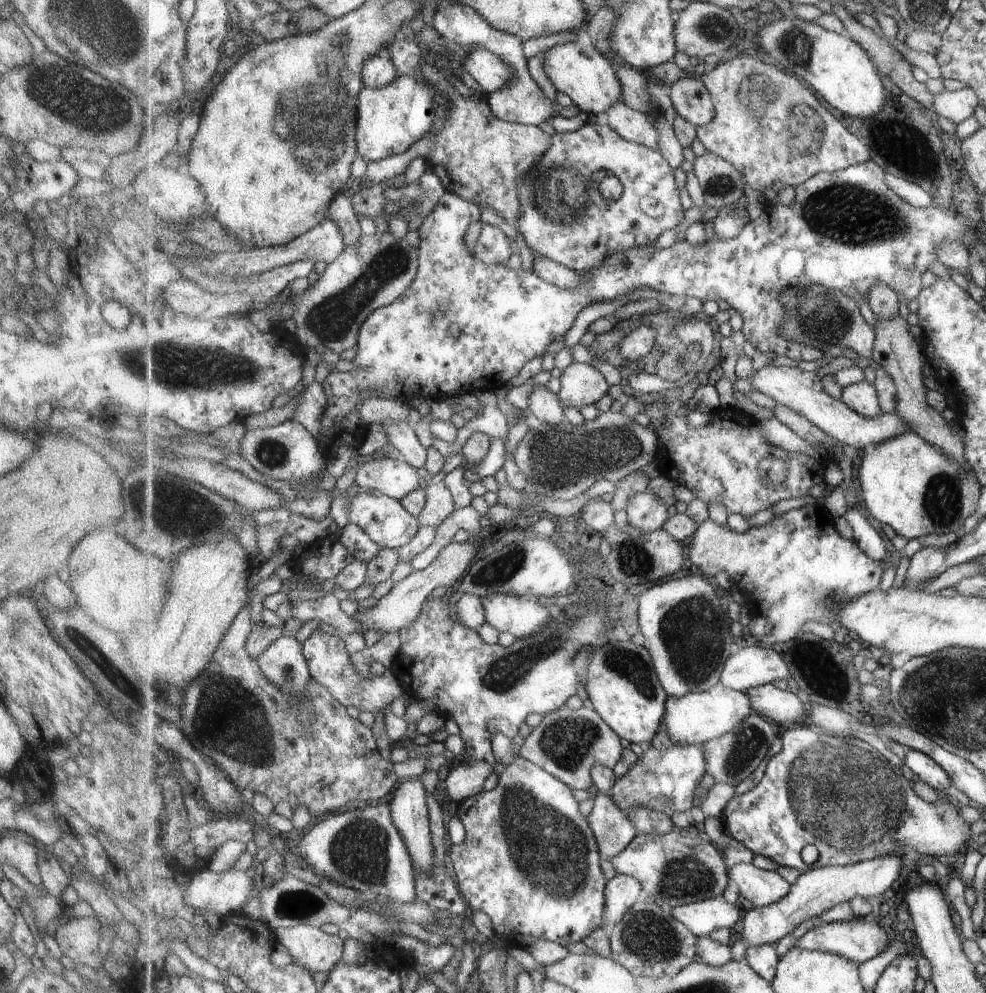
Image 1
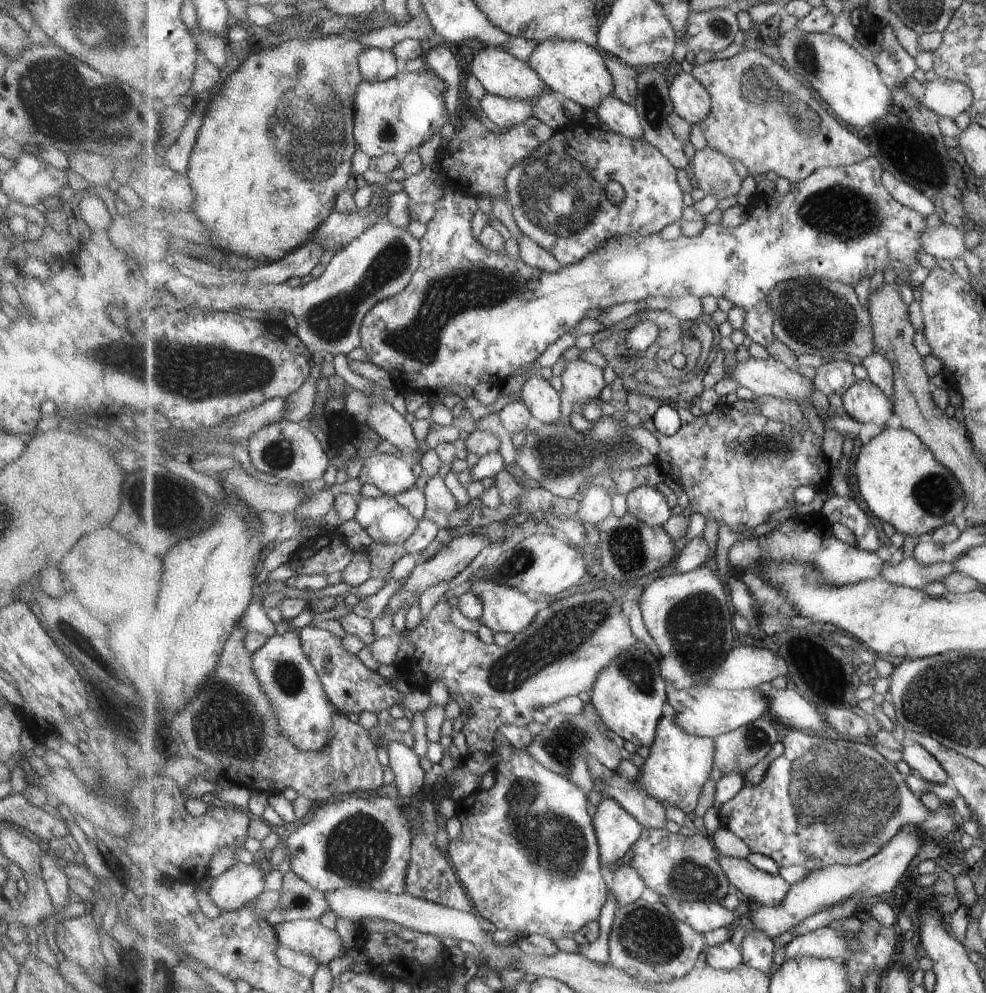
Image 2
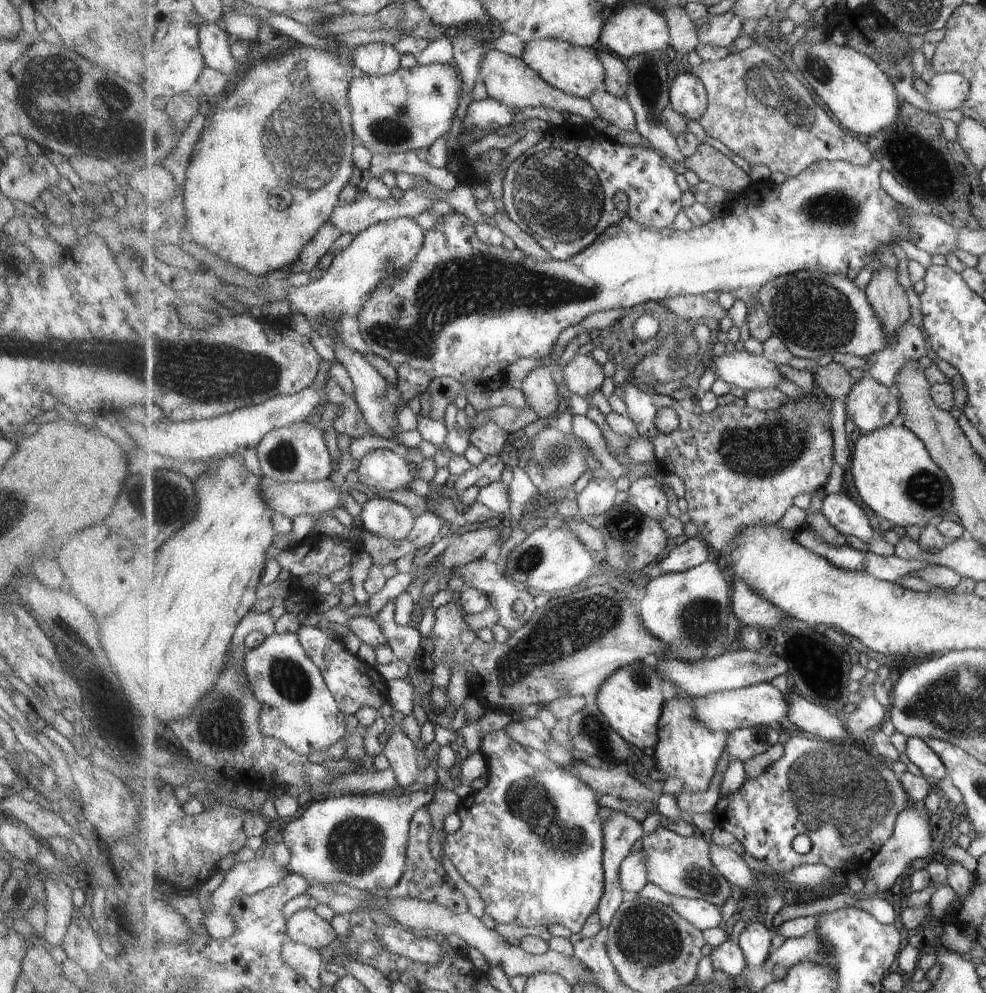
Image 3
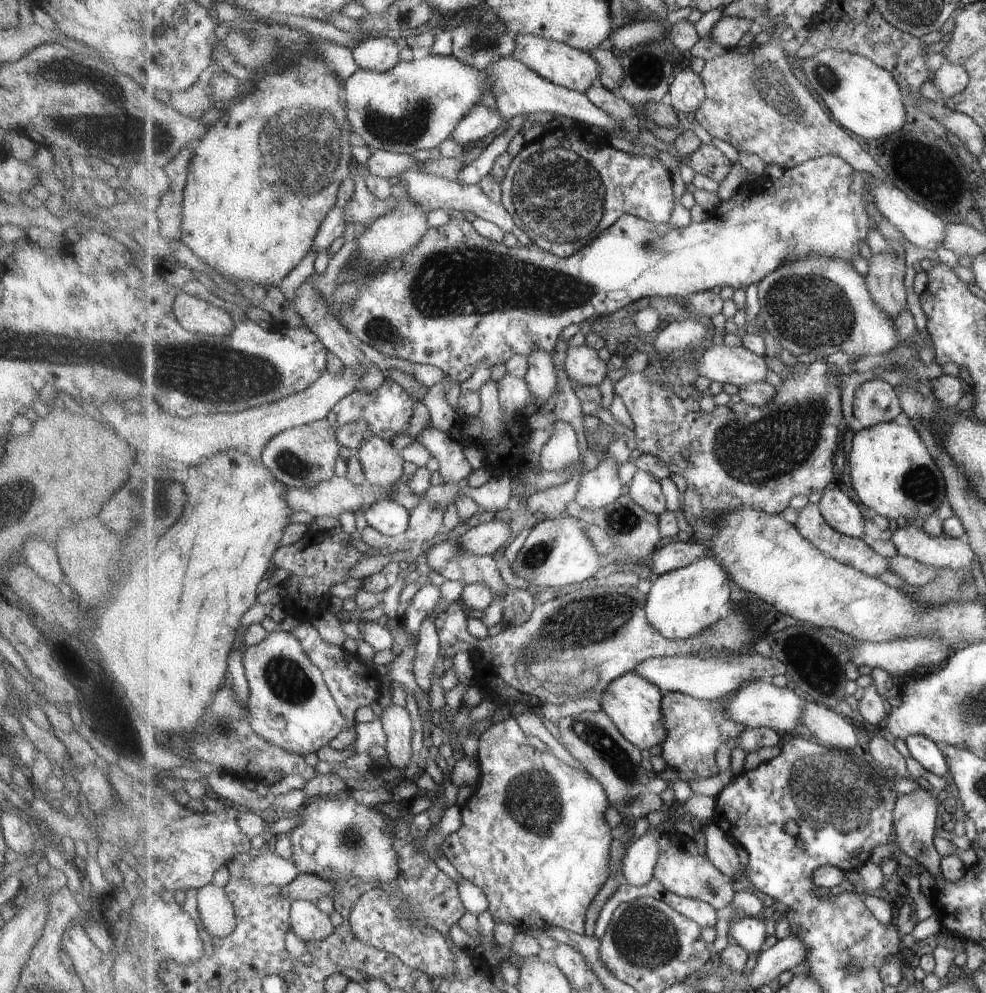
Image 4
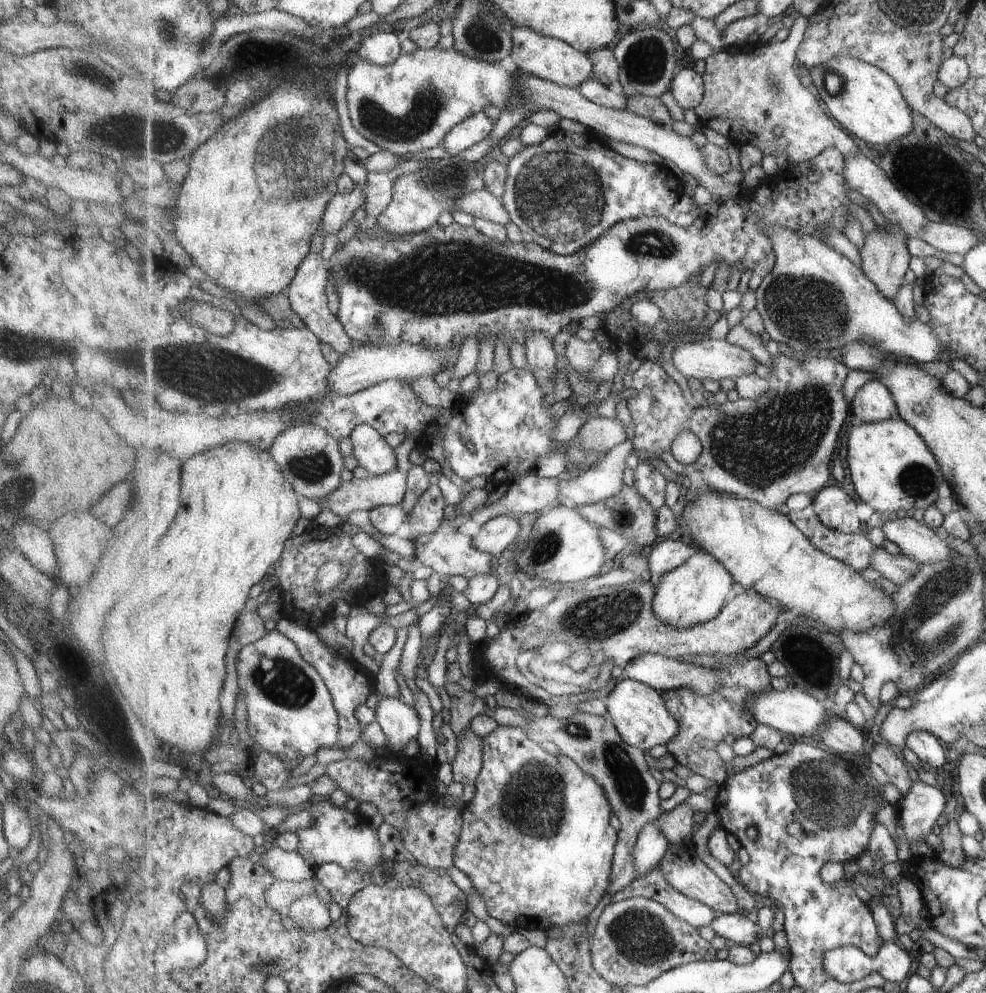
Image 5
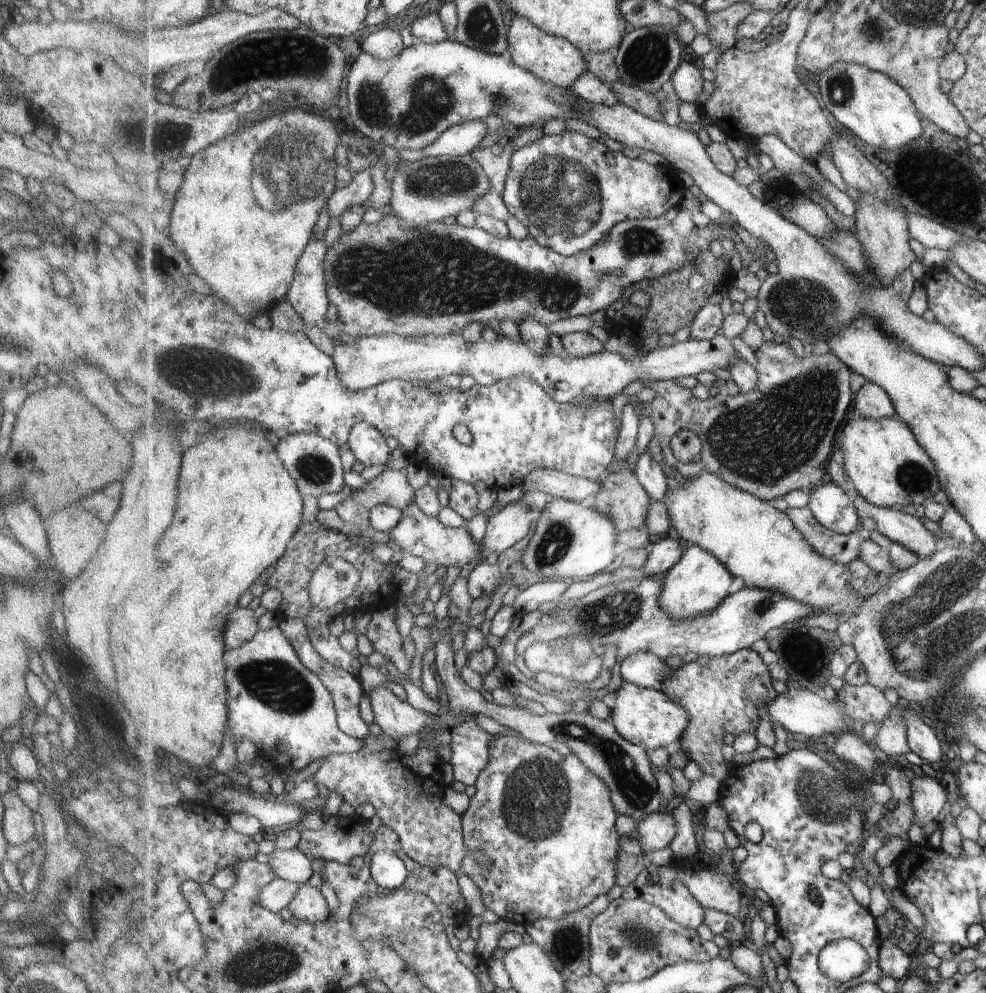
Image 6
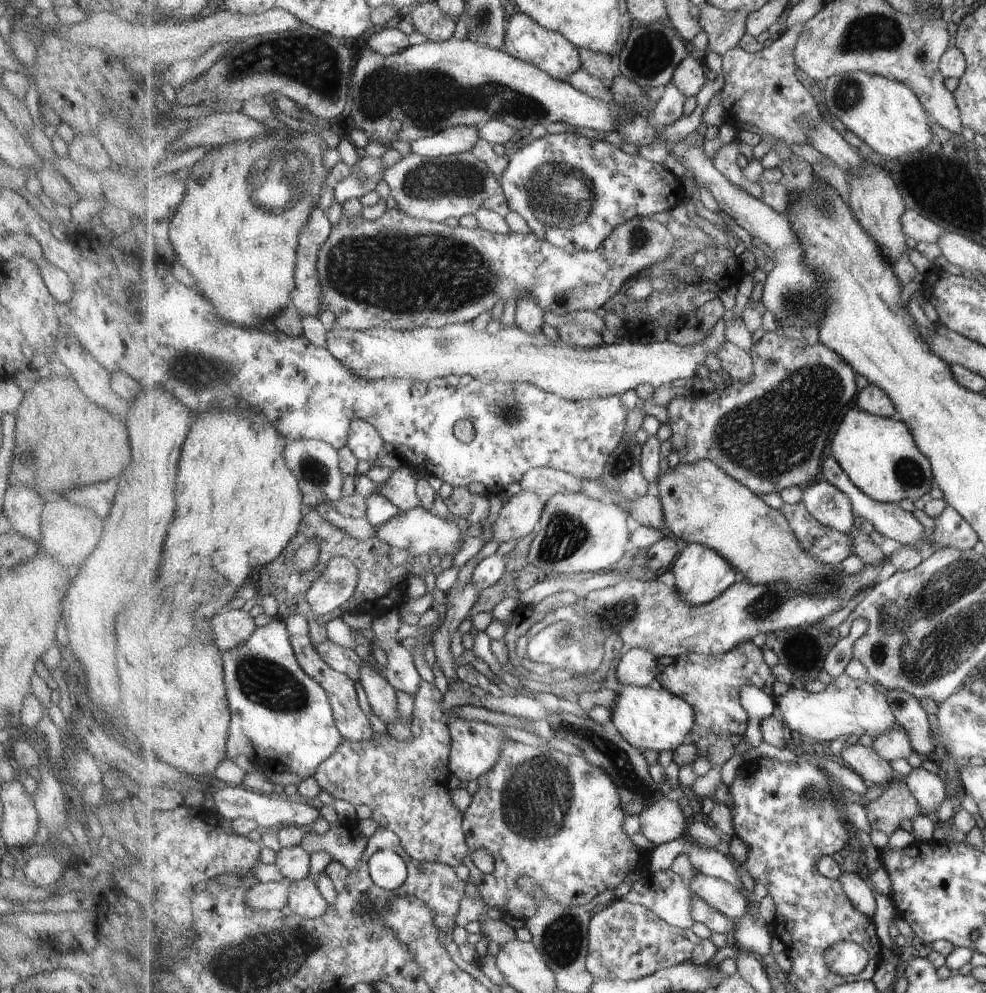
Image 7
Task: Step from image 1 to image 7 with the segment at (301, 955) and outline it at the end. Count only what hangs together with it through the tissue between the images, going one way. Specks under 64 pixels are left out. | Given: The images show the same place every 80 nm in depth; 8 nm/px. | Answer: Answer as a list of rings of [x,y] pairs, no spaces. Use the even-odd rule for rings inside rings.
[[[308,879],[292,881],[288,906],[293,914],[307,919],[323,916],[330,907],[319,888]]]

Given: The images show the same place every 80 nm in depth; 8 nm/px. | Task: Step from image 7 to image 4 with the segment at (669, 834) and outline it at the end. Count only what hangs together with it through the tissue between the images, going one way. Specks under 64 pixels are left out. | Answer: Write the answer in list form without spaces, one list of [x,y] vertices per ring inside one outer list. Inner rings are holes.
[[[645,832],[642,836],[635,839],[626,853],[623,872],[628,884],[633,886],[645,886],[649,880],[653,879],[661,850],[659,850],[659,838],[661,833]]]

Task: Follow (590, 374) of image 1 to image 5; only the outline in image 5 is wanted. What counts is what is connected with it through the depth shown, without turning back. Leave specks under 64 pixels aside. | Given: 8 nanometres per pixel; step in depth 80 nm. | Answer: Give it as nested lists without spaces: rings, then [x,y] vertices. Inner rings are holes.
[[[575,333],[571,335],[566,343],[566,359],[574,373],[589,374],[595,368],[595,362],[603,354],[603,350],[597,342],[582,340]]]

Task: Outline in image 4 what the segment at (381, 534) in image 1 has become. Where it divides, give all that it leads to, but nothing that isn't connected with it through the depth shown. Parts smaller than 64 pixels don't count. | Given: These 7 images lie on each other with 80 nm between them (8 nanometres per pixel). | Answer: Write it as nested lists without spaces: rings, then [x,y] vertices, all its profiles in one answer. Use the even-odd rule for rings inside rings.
[[[395,501],[375,503],[365,510],[367,524],[389,536],[395,536],[401,532],[405,534],[409,529],[409,518],[411,518],[411,511]]]

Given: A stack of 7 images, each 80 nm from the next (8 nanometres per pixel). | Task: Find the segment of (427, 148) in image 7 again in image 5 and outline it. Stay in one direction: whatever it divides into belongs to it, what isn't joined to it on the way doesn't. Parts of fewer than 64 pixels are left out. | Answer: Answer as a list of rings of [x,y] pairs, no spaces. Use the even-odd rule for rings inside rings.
[[[481,112],[453,128],[440,146],[443,146],[451,157],[459,156],[463,150],[468,150],[485,140],[494,127],[496,122],[485,112]]]

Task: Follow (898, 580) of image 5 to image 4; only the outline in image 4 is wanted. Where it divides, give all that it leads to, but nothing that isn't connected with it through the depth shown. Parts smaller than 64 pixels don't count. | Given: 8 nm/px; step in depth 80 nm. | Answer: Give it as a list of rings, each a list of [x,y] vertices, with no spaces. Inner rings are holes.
[[[897,554],[890,557],[891,568],[889,570],[901,580],[908,584],[910,588],[925,586],[929,582],[933,582],[939,574],[939,567],[927,565],[911,558],[906,558]]]

